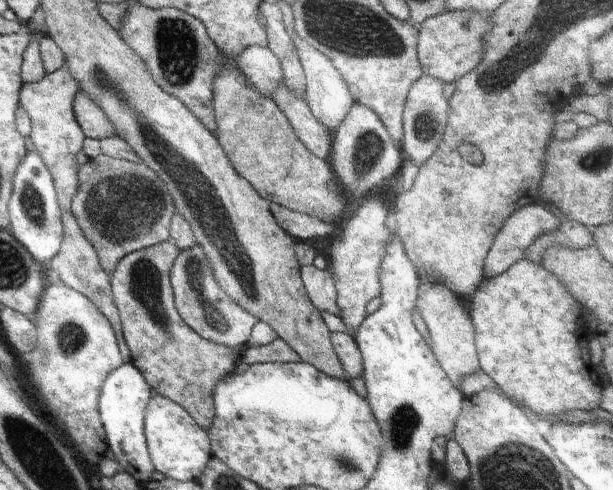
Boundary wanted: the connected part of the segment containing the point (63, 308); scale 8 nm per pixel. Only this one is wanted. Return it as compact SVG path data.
M63 283L44 288L38 300L36 313L31 318L38 332L37 343L32 352L25 353L26 356L18 356L18 360L28 368L32 384L34 388L38 388L36 392L40 394L48 412L62 424L62 428L66 430L70 440L78 446L78 450L84 454L84 458L92 464L99 464L109 449L99 413L100 390L103 390L102 384L106 376L123 363L112 326L86 296Z

